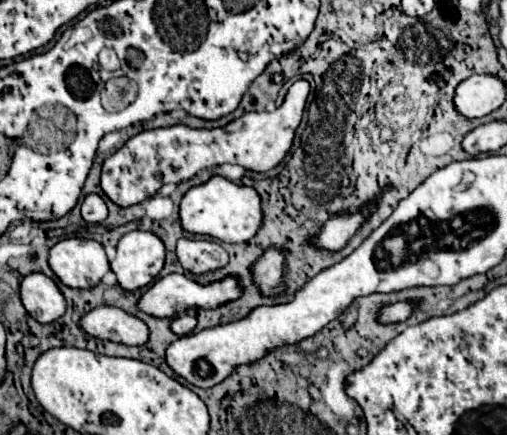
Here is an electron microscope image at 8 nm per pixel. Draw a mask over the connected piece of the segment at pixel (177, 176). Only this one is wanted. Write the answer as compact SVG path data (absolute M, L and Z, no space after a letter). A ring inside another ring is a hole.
M300 79L288 89L284 103L276 111L246 113L244 117L228 123L226 127L218 127L212 131L190 129L186 125L142 131L130 141L126 141L122 149L112 153L102 163L102 191L118 207L130 207L158 193L162 183L180 183L184 179L194 177L200 169L206 167L234 163L248 171L266 173L274 169L292 147L294 133L300 125L308 93L310 83Z

